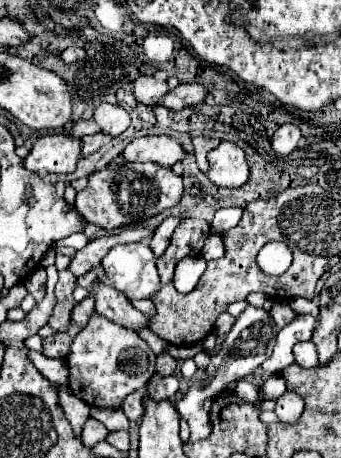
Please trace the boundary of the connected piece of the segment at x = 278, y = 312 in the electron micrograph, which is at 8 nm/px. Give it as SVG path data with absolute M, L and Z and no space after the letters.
M279 301L279 303L275 303L273 309L271 309L271 317L275 319L277 327L283 329L285 325L289 325L289 323L297 317L297 313L295 313L295 311L285 303L285 301Z

